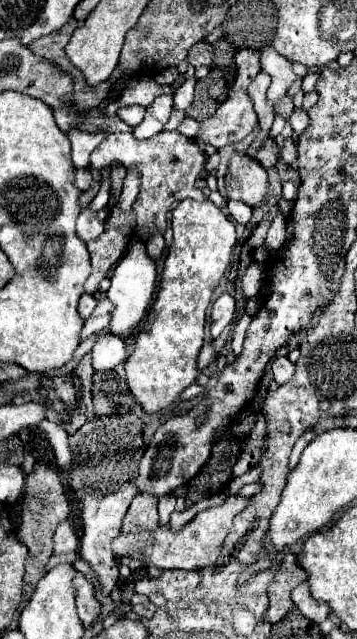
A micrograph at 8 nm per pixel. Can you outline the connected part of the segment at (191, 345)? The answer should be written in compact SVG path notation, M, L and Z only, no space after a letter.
M182 200L172 210L172 230L174 242L164 262L160 290L136 334L136 350L124 364L128 388L148 414L168 408L196 382L200 374L196 358L204 344L206 308L232 262L232 248L236 244L234 224L210 200Z

